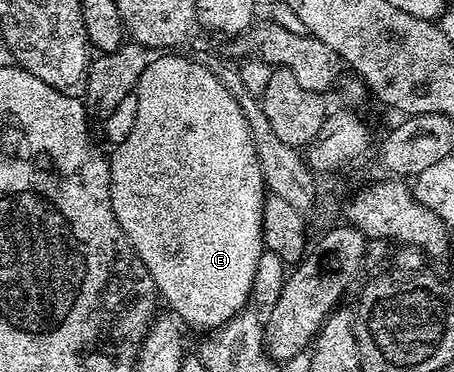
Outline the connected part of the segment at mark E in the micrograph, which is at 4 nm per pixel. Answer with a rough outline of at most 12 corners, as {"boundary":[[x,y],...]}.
{"boundary":[[153,57],[110,204],[185,327],[249,305],[266,187],[238,100]]}

